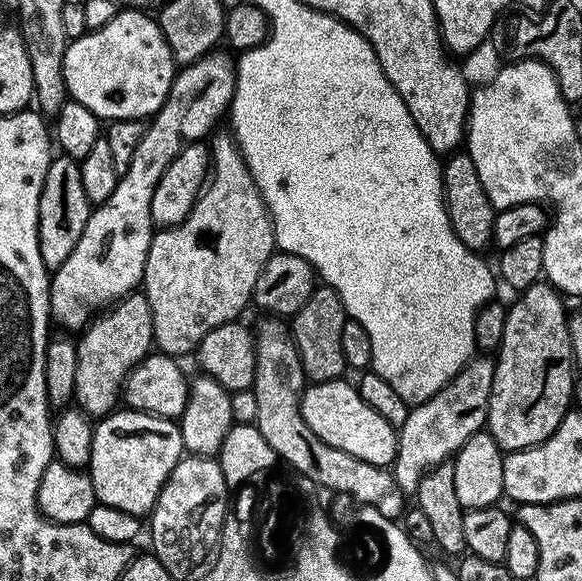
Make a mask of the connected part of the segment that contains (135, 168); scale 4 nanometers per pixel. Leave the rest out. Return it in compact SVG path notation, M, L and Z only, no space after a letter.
M210 51L195 63L176 70L171 91L163 107L154 113L146 124L143 139L139 139L139 147L135 147L135 155L127 171L118 176L115 191L111 191L109 198L90 212L87 227L83 227L83 236L79 238L79 243L75 243L75 251L71 251L67 263L52 270L49 283L49 312L52 320L56 324L58 321L65 328L62 330L84 330L94 314L129 296L144 282L147 251L151 247L151 239L155 232L151 219L151 195L155 195L155 187L163 171L172 163L175 155L182 153L188 145L204 142L218 128L217 120L220 117L224 118L233 104L237 82L235 61L232 56L228 57L230 56L228 52L225 52L226 54L221 52Z

